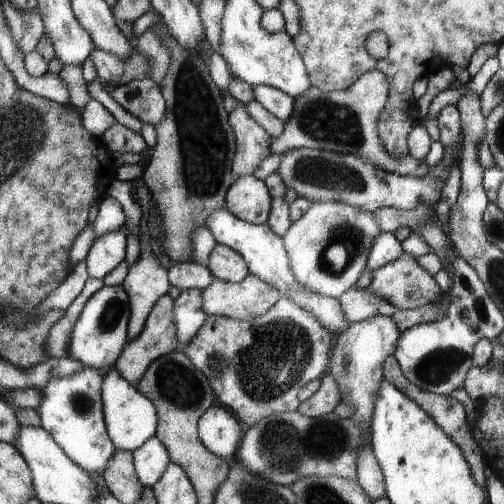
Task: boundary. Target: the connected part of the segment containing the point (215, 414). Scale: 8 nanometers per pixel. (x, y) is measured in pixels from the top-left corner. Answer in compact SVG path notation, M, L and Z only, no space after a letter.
M216 402L199 421L199 438L212 453L230 459L242 443L242 426L228 407Z

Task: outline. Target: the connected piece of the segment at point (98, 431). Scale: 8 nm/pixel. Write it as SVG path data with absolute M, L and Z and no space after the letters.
M87 367L72 377L53 379L42 392L39 412L41 427L47 430L64 453L88 473L104 473L117 449L107 430L103 414L103 378L98 370Z

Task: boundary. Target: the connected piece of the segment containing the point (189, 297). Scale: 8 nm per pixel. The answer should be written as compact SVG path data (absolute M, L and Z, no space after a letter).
M182 292L174 299L175 326L178 330L179 347L186 347L206 323L207 314L203 310L200 292Z

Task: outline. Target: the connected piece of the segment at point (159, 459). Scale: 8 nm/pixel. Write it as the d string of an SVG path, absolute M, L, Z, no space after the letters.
M158 436L152 437L134 453L135 470L145 488L159 483L171 463L170 452Z

